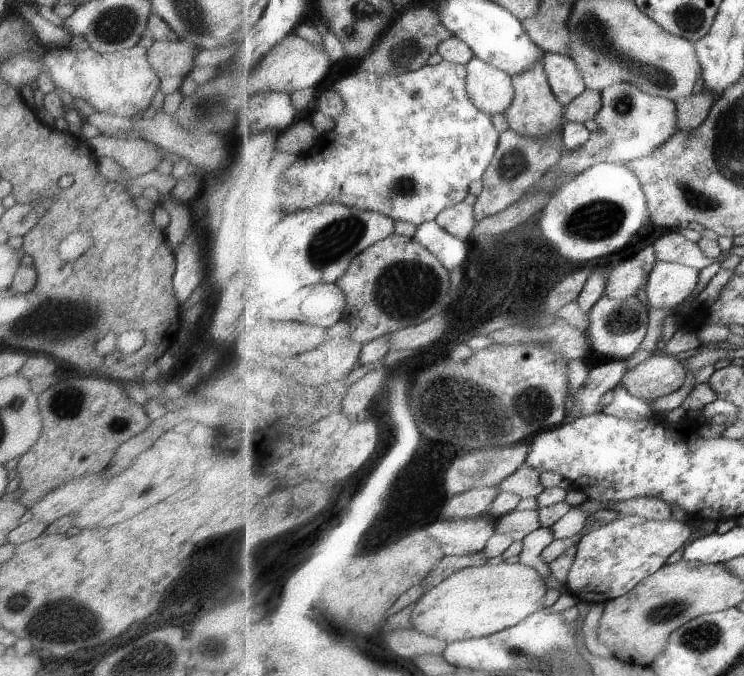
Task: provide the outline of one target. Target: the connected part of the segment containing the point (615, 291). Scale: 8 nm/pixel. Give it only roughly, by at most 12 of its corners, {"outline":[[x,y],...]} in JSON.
{"outline":[[632,258],[612,266],[606,296],[626,299],[649,284],[650,273]]}

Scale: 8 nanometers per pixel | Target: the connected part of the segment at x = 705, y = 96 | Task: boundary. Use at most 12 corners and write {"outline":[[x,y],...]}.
{"outline":[[705,88],[679,102],[679,128],[700,128],[714,108]]}

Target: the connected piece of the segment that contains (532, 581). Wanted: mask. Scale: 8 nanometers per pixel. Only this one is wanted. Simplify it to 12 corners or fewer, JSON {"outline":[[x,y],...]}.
{"outline":[[526,564],[465,568],[429,590],[415,628],[484,638],[542,610]]}

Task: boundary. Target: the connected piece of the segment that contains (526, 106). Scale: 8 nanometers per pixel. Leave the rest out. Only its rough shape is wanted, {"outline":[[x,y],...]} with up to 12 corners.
{"outline":[[544,56],[513,76],[510,129],[530,138],[564,132],[567,107]]}

